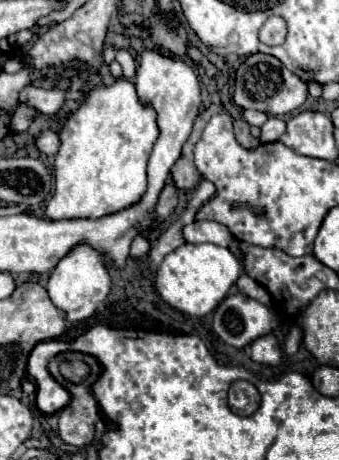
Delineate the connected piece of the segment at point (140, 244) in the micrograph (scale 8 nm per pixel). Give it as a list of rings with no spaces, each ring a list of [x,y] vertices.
[[[138,235],[131,244],[130,255],[134,259],[140,260],[145,254],[148,253],[149,249],[149,242],[141,235]]]

